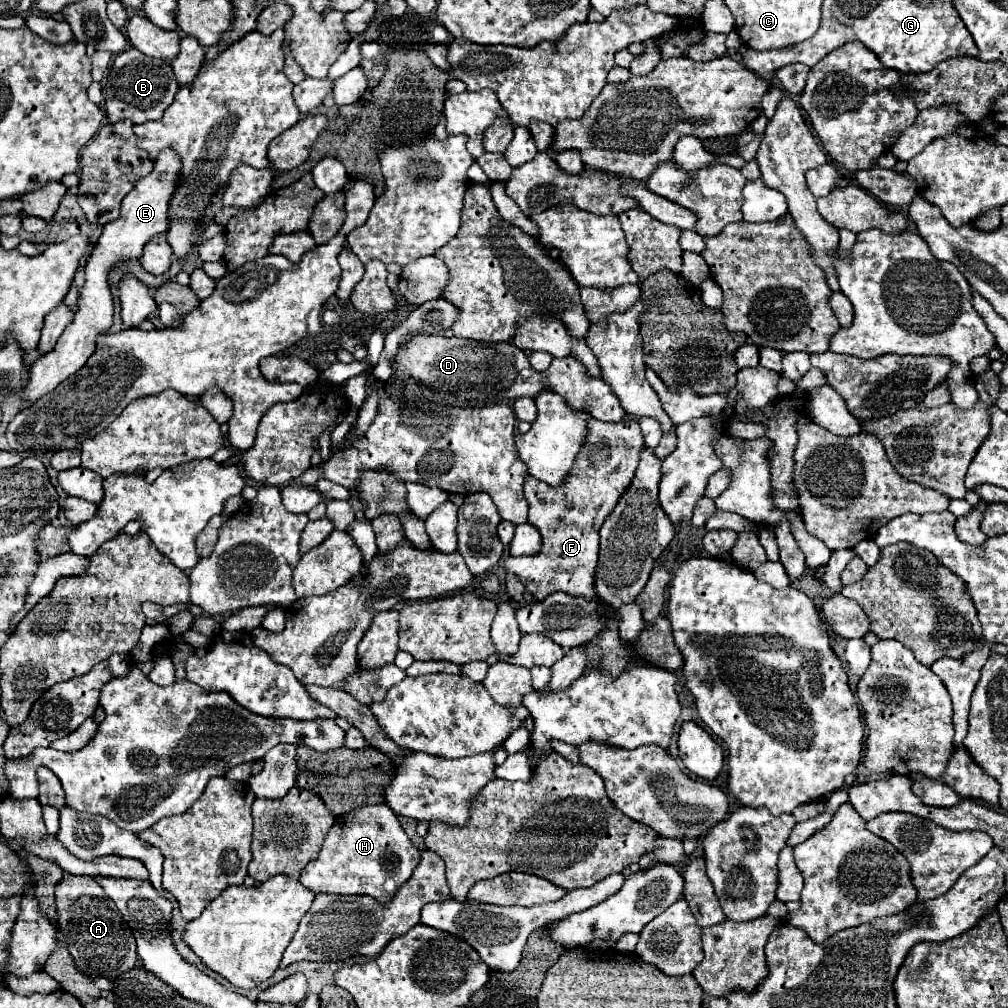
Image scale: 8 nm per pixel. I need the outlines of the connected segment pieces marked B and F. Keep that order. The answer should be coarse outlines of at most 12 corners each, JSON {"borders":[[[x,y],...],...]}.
{"borders":[[[134,47],[106,77],[110,123],[156,121],[178,91],[172,67]],[[588,419],[562,485],[530,475],[542,549],[506,557],[538,601],[596,599],[598,531],[628,489],[636,421]]]}

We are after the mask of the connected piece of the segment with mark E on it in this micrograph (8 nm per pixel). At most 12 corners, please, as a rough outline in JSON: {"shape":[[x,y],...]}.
{"shape":[[162,149],[90,257],[78,313],[28,369],[24,407],[74,375],[112,325],[108,271],[168,231],[182,173]]}

